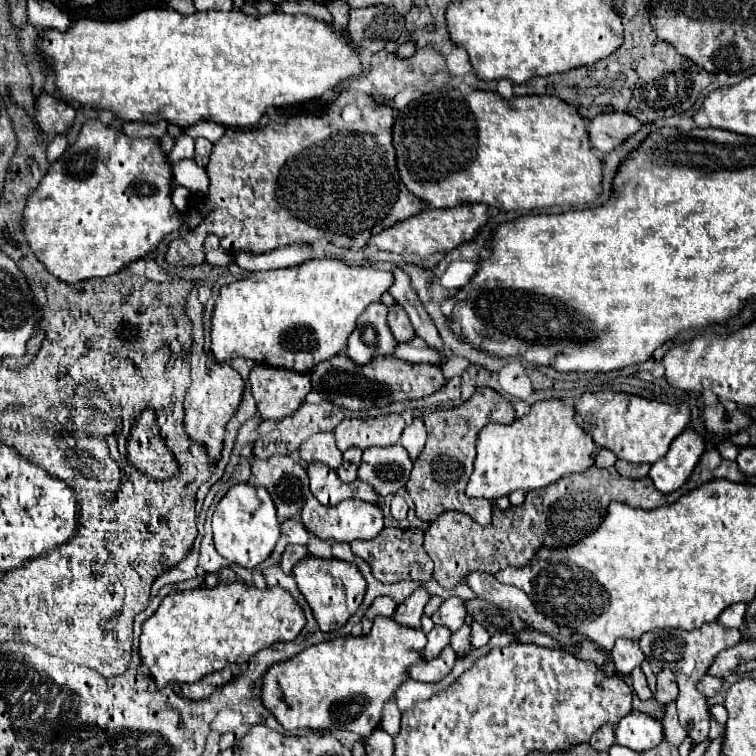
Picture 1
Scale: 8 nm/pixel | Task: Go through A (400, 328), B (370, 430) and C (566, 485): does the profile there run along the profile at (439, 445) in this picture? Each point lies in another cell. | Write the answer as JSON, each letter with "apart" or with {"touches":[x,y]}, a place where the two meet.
{"A":"apart","B":"apart","C":{"touches":[468,515]}}

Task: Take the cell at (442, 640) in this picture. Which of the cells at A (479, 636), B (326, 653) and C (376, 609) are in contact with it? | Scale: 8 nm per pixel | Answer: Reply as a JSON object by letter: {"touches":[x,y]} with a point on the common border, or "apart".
{"A":"apart","B":{"touches":[424,648]},"C":"apart"}

